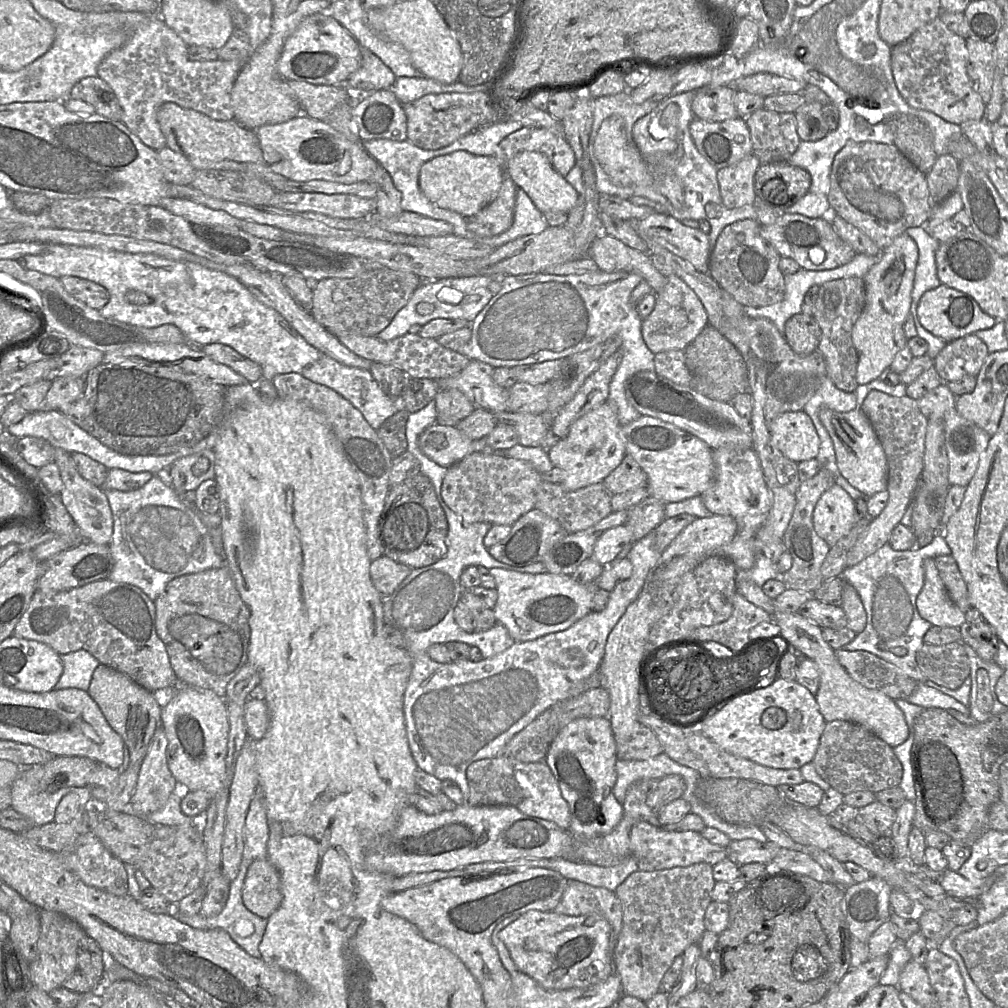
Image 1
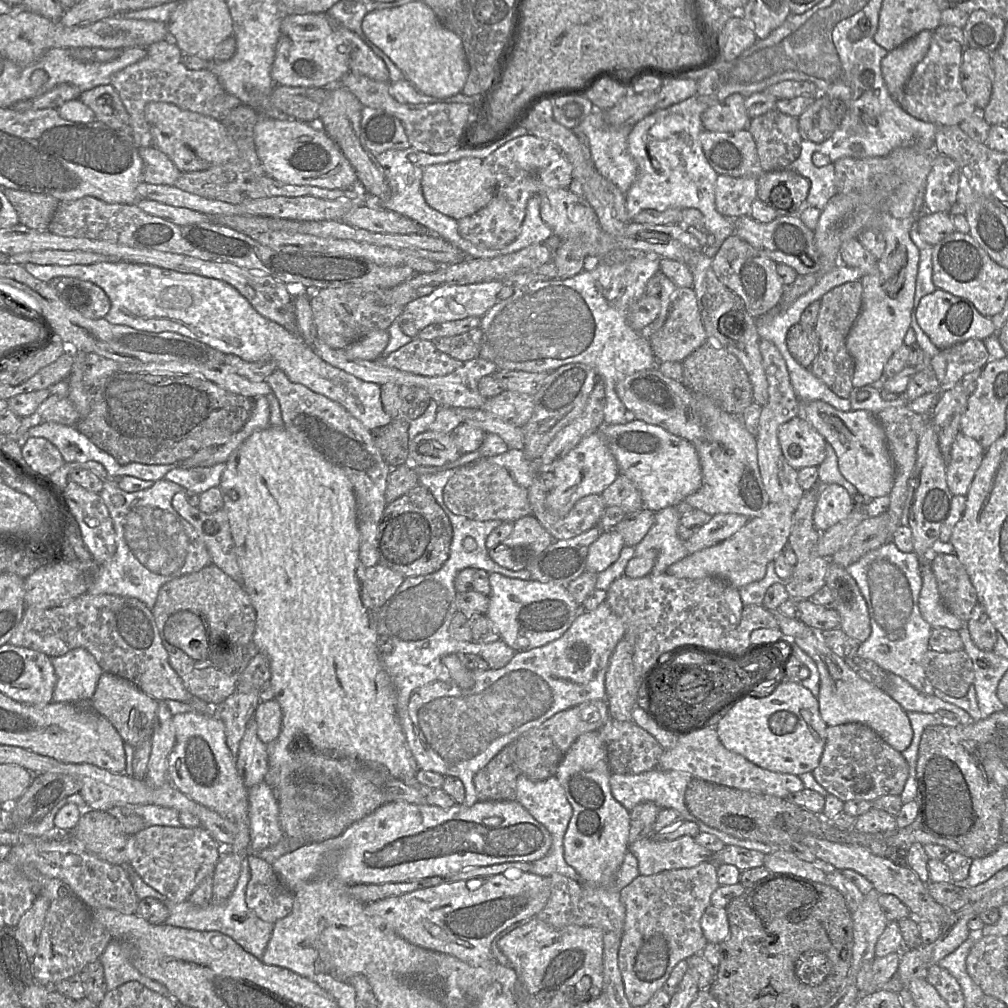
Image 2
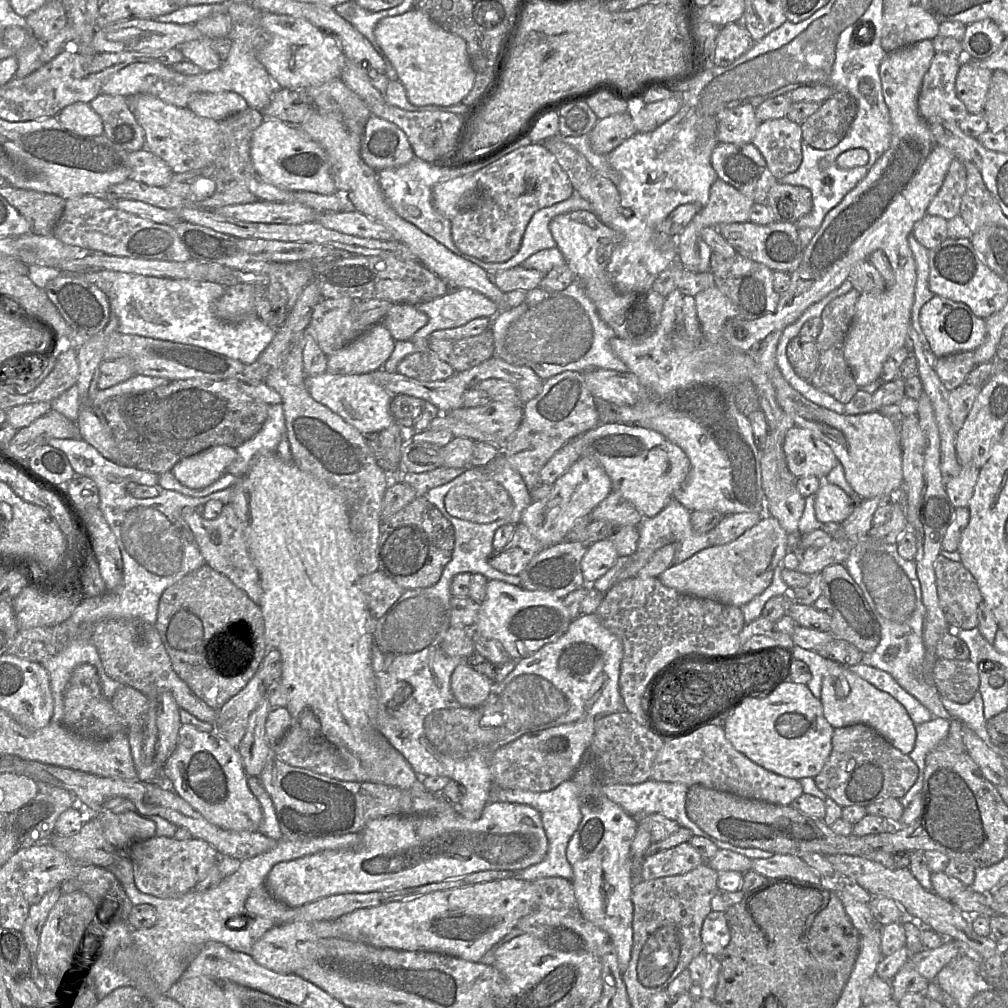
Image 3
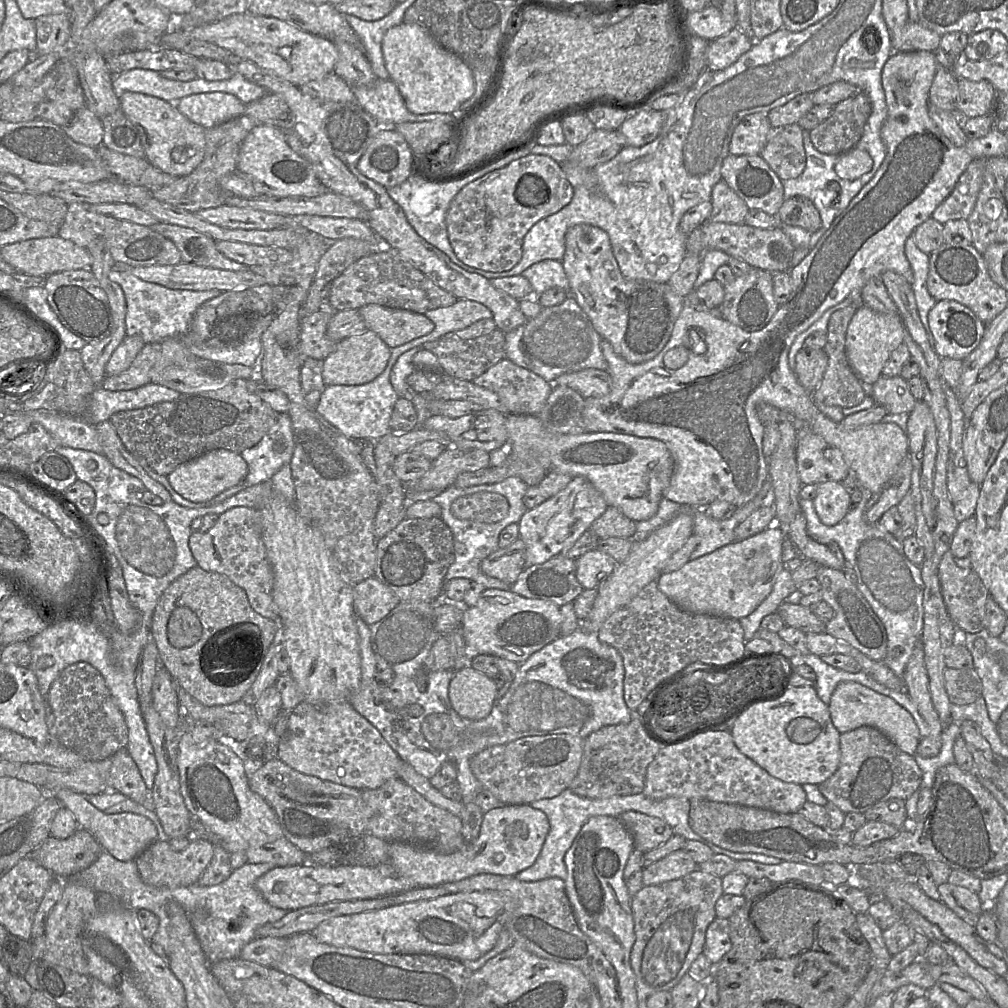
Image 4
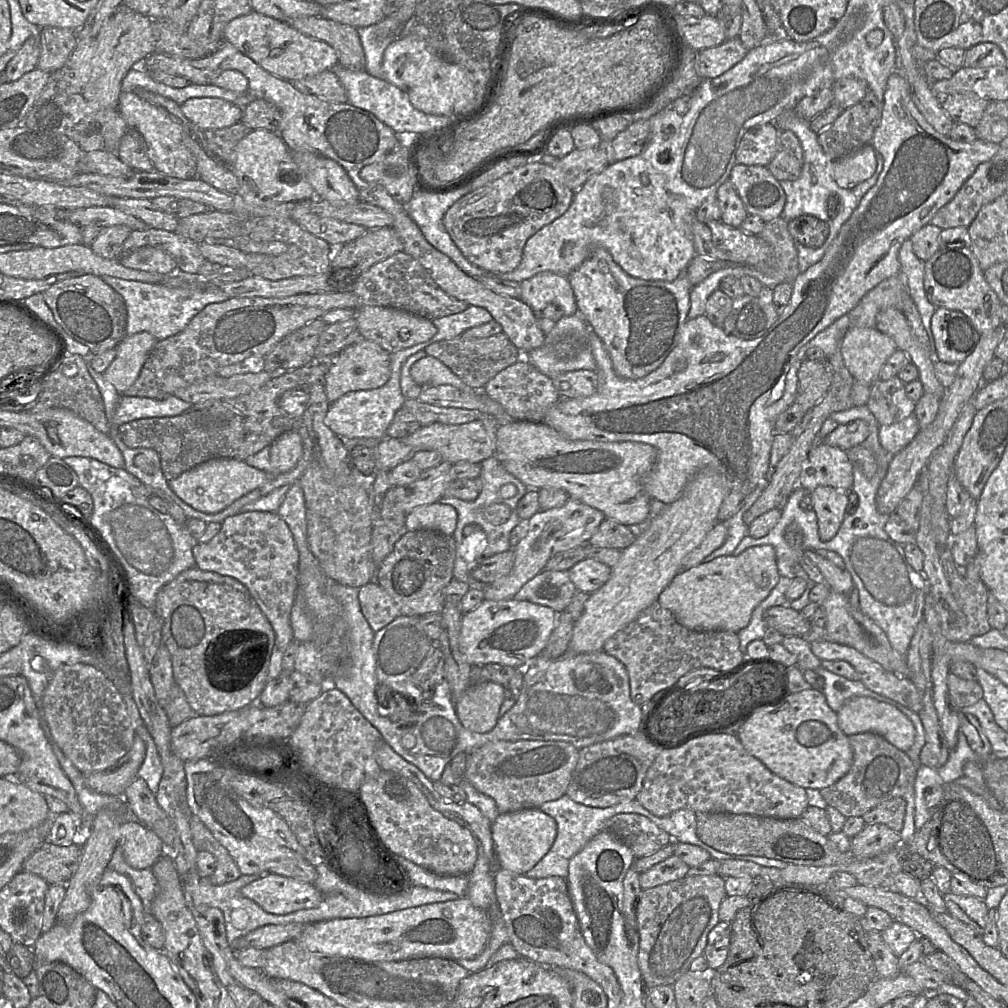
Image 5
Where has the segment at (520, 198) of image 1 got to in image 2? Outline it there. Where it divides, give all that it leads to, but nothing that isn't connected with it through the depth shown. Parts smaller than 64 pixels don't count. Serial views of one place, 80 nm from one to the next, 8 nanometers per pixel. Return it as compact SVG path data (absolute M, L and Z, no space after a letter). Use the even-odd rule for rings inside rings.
M535 195L527 202L526 214L519 236L509 245L498 248L500 255L519 251L532 244L545 243L552 234L552 230L541 217L540 199L538 195Z

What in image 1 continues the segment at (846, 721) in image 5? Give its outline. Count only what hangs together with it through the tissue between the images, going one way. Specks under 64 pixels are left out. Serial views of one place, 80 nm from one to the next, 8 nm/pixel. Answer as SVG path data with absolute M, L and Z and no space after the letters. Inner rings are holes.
M778 609L775 610L773 621L780 627L780 634L787 639L791 649L817 664L820 686L815 697L826 722L843 720L860 724L891 747L898 746L907 740L908 725L904 713L894 699L855 681L837 660L835 650L825 641L821 627L799 612L787 613Z

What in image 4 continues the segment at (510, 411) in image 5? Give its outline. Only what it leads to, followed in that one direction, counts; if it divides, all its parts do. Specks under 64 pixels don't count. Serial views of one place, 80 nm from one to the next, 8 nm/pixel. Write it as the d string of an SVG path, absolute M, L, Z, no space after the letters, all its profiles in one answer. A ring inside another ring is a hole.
M506 358L477 377L473 383L496 393L507 414L537 416L552 391L550 382Z

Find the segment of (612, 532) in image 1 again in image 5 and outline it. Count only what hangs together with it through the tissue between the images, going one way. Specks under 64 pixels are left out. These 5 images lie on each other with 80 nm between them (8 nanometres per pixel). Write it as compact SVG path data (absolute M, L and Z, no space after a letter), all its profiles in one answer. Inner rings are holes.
M585 557L568 572L578 592L591 594L609 579L612 568L598 560Z

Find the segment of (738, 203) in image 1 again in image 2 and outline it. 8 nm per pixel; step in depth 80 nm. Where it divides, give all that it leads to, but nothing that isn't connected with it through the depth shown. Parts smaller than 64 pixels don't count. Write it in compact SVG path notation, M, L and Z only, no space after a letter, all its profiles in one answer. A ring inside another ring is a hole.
M718 175L715 182L715 207L717 212L728 218L749 216L752 203L757 198L756 177L732 177Z

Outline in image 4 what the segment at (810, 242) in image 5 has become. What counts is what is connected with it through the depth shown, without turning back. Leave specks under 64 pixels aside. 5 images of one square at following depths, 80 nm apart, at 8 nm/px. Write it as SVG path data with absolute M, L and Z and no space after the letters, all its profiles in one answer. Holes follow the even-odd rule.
M802 196L785 199L776 218L782 226L797 226L810 232L822 227L818 210L809 199Z

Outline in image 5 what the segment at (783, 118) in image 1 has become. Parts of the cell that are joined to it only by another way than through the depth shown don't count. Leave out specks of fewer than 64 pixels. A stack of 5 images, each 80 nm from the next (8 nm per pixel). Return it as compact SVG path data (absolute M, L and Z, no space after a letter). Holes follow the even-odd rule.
M789 130L779 131L777 152L768 168L778 181L799 178L804 163L804 153L797 136Z

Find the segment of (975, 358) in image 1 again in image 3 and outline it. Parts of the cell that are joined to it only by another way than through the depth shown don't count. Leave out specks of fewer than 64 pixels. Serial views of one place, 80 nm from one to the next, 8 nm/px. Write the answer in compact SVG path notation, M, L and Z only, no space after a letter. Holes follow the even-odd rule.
M973 351L937 357L935 361L936 372L949 391L962 385L976 366Z

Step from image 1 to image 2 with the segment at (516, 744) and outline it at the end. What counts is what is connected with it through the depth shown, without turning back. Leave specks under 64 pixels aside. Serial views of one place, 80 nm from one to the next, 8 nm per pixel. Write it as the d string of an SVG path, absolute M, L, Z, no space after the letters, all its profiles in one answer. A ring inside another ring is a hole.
M514 741L475 774L473 782L478 801L515 801L520 774Z

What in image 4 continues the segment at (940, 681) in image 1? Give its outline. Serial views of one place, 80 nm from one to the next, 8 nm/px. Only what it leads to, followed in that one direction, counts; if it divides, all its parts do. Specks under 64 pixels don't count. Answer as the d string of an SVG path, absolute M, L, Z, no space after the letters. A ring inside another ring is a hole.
M946 667L945 688L952 704L968 705L982 696L982 683L975 670Z

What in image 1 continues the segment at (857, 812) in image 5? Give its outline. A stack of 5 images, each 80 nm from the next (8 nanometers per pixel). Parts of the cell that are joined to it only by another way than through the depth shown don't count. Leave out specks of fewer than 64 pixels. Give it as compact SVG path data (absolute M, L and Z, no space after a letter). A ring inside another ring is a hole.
M843 720L827 722L813 760L816 772L843 795L856 791L878 793L900 786L903 766L893 748L864 726Z

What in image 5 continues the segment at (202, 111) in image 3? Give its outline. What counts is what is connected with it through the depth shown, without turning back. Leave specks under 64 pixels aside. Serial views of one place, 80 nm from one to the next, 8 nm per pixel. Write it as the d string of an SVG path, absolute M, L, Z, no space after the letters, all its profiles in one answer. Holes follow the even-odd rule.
M191 98L180 108L184 116L201 131L228 128L242 117L240 107L220 98Z

